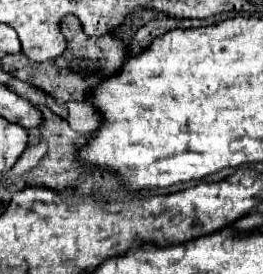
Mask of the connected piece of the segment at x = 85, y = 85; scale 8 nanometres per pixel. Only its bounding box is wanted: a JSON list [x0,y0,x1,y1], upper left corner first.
[31,17,131,103]

